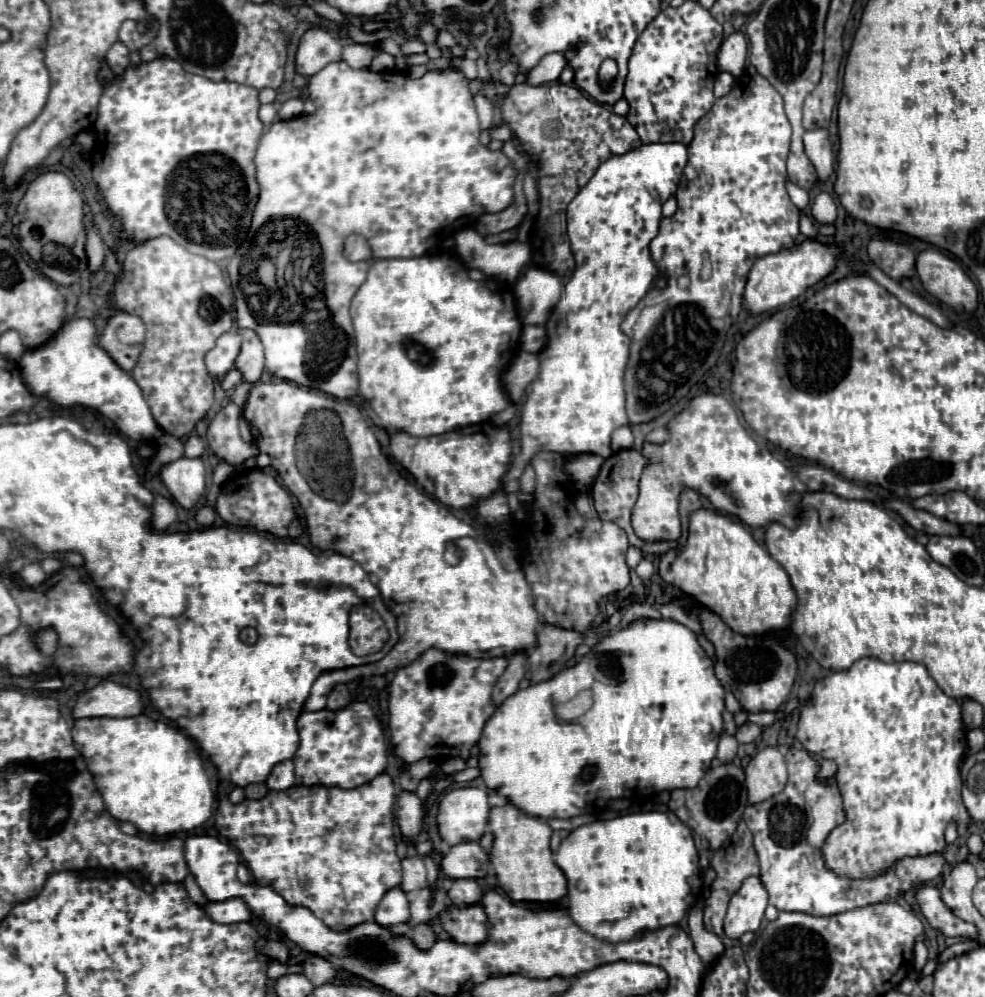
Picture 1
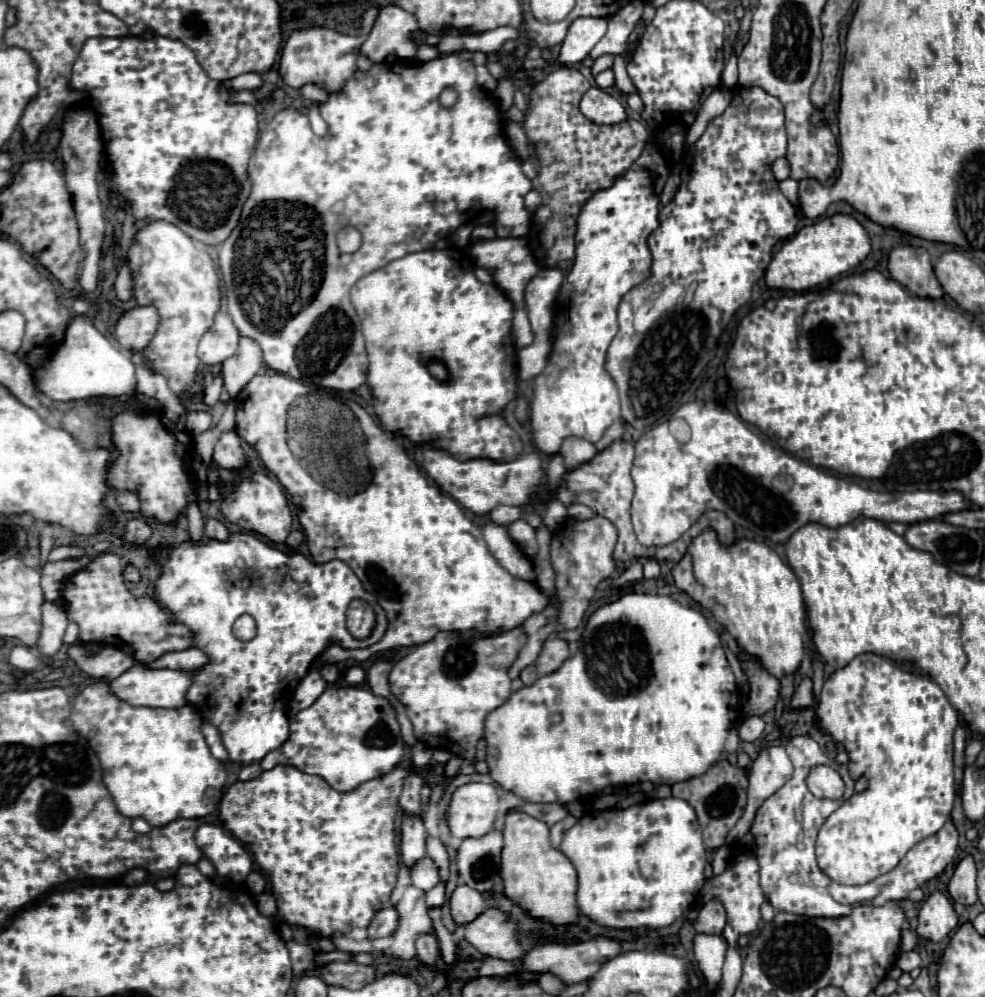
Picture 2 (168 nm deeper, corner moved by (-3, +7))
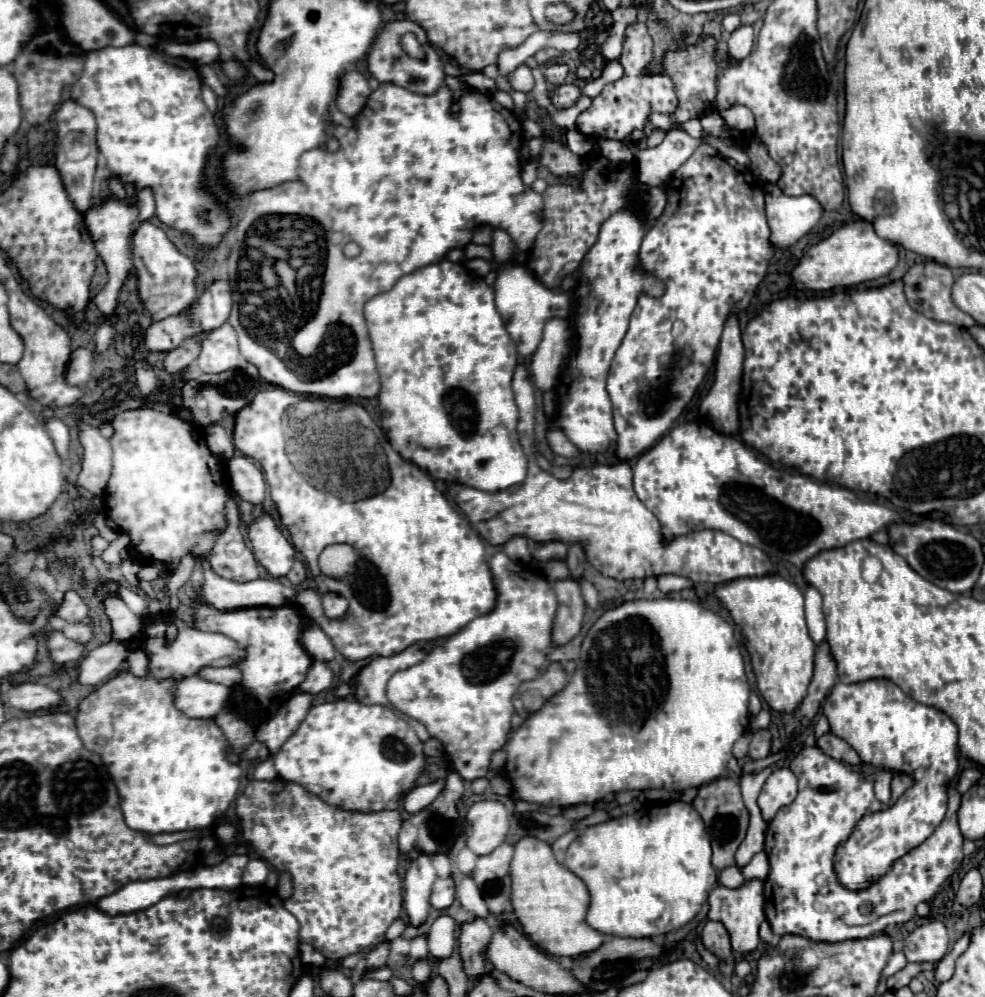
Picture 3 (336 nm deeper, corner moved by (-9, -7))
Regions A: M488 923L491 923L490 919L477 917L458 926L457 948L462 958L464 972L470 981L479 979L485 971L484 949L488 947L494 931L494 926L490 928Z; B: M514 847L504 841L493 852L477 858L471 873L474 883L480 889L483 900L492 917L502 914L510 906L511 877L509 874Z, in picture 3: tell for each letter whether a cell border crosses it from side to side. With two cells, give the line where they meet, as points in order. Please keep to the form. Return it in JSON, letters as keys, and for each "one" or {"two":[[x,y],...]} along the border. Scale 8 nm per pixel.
{"A":"one","B":"one"}

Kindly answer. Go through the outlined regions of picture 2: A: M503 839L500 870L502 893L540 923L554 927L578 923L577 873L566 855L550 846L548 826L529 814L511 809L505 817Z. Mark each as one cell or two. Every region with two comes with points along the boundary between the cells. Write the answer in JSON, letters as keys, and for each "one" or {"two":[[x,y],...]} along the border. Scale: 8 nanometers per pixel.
{"A":"one"}

